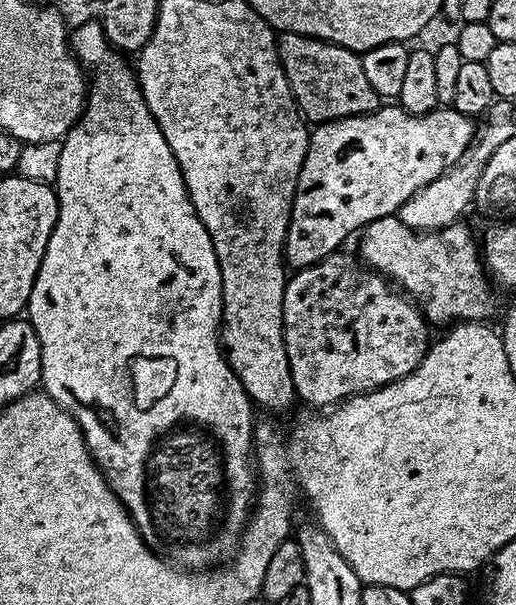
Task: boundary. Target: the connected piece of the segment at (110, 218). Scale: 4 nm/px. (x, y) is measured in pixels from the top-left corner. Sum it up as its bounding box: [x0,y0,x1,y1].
[26,22,258,570]

